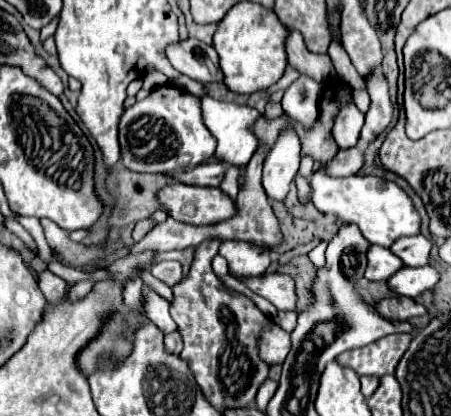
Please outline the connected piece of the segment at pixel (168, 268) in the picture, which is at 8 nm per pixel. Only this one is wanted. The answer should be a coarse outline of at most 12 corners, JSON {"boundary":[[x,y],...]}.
{"boundary":[[161,261],[151,273],[174,287],[182,279],[180,261]]}

